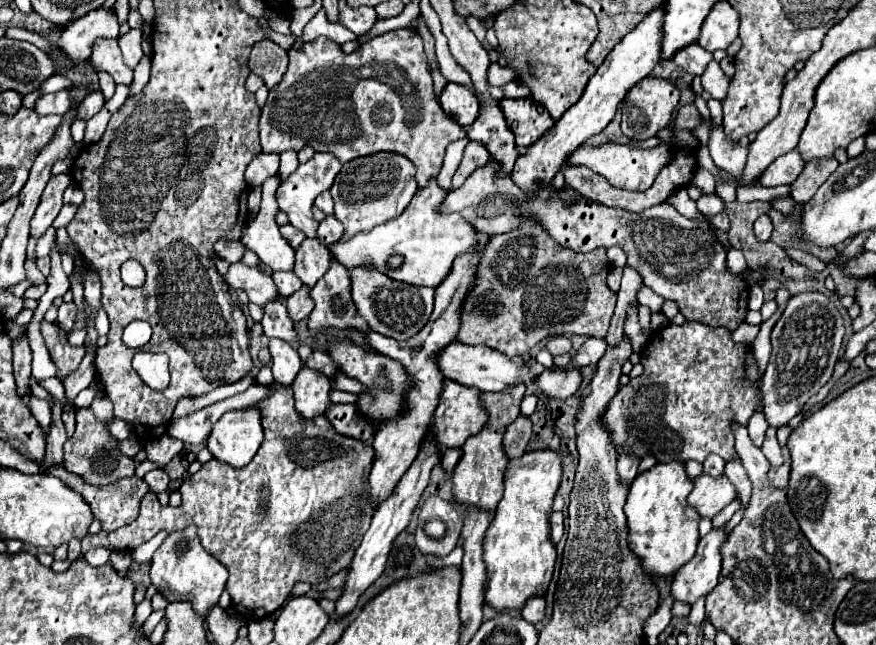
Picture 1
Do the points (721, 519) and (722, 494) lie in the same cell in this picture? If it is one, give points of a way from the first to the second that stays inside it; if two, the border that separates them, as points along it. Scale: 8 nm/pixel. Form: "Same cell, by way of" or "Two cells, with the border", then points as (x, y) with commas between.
Two cells, with the border (712, 519), (736, 498)

